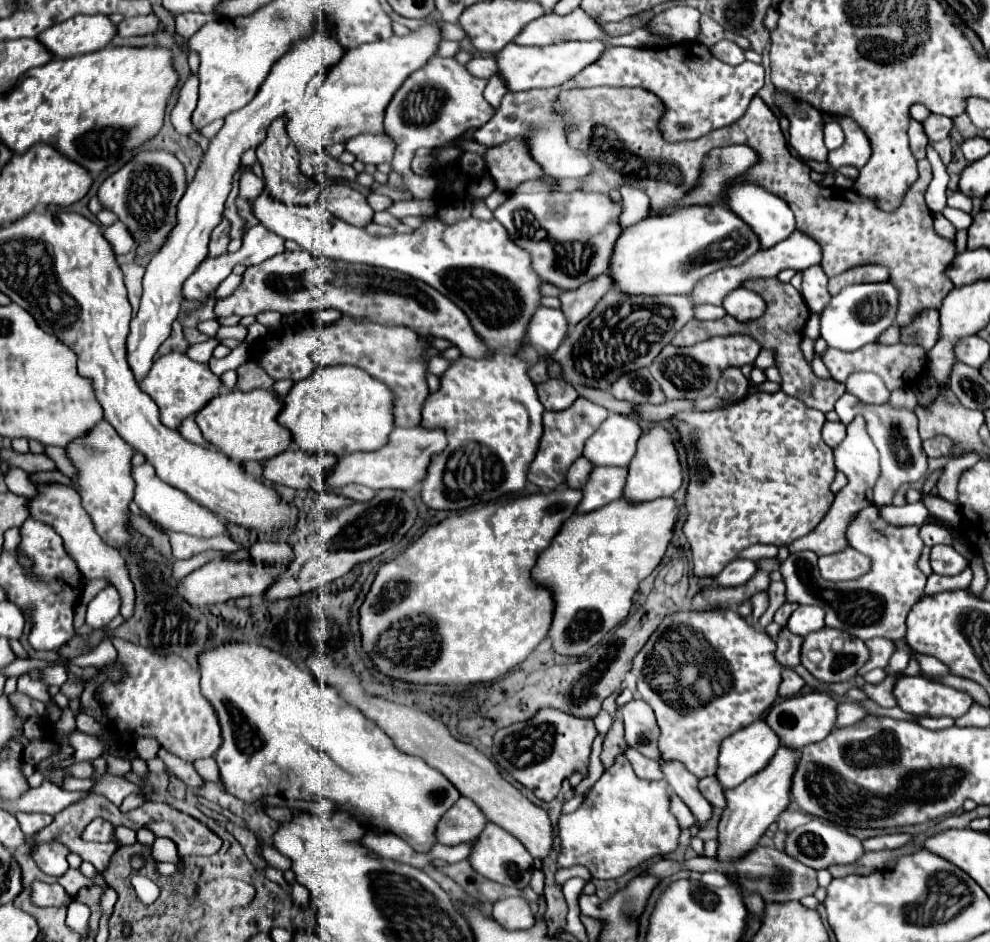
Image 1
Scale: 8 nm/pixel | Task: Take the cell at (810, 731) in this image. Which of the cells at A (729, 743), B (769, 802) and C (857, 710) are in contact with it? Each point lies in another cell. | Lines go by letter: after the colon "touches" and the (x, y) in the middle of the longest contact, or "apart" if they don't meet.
A: touches (774, 729)
B: touches (789, 747)
C: touches (838, 715)

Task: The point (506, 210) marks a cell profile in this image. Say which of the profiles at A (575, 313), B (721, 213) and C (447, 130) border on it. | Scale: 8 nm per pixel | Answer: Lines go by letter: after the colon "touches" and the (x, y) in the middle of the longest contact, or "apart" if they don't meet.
A: touches (586, 281)
B: touches (614, 249)
C: apart

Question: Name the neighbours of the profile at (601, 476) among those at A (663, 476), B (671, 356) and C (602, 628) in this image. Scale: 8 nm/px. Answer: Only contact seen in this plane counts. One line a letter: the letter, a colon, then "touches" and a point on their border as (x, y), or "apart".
A: touches (625, 481)
B: apart
C: touches (601, 507)

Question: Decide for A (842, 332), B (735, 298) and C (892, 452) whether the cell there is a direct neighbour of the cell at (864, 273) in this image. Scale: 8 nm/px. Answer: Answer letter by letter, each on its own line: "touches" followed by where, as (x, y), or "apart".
A: touches (859, 283)
B: apart
C: apart

